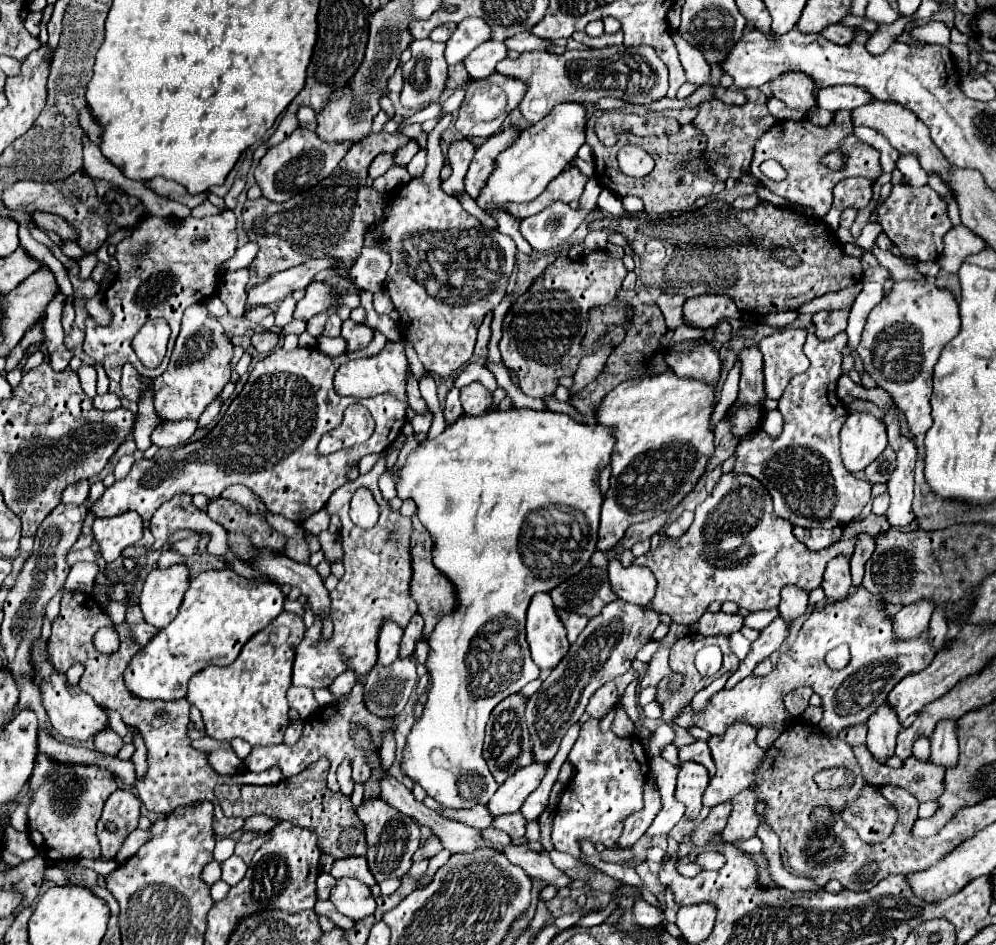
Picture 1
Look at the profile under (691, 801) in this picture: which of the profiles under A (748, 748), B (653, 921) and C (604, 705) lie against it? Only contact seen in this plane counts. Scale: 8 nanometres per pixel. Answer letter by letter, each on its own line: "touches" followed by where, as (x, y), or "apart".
A: touches (703, 792)
B: apart
C: apart

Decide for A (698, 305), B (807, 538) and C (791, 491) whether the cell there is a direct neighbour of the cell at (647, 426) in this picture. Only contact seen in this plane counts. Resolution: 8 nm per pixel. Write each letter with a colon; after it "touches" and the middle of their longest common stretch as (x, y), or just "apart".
A: apart
B: apart
C: apart

